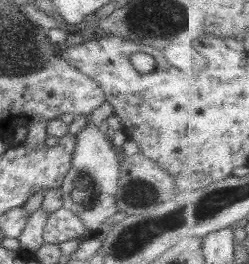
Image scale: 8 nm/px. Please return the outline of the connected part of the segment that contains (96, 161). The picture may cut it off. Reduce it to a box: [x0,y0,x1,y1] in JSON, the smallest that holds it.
[58,122,120,234]

